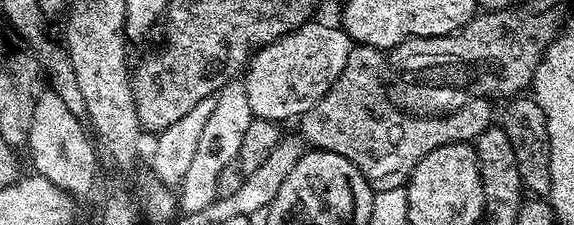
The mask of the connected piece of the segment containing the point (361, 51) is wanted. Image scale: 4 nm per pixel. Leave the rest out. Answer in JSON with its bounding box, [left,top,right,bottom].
[296,44,495,192]

